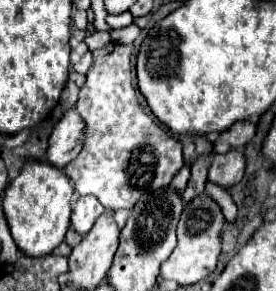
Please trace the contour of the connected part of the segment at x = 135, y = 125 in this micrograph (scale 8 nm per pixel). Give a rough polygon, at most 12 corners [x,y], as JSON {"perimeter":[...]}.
{"perimeter":[[130,45],[92,51],[78,195],[132,209],[184,165],[136,101]]}

